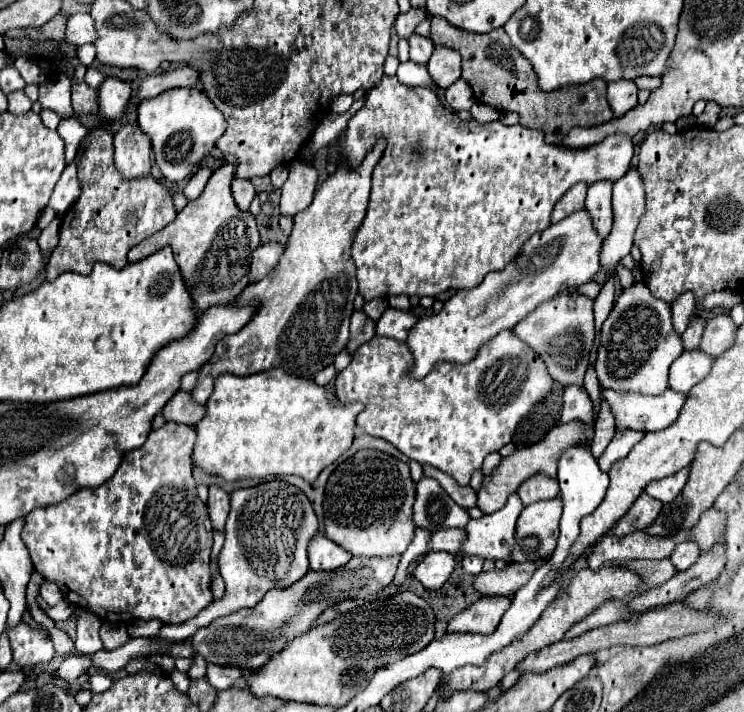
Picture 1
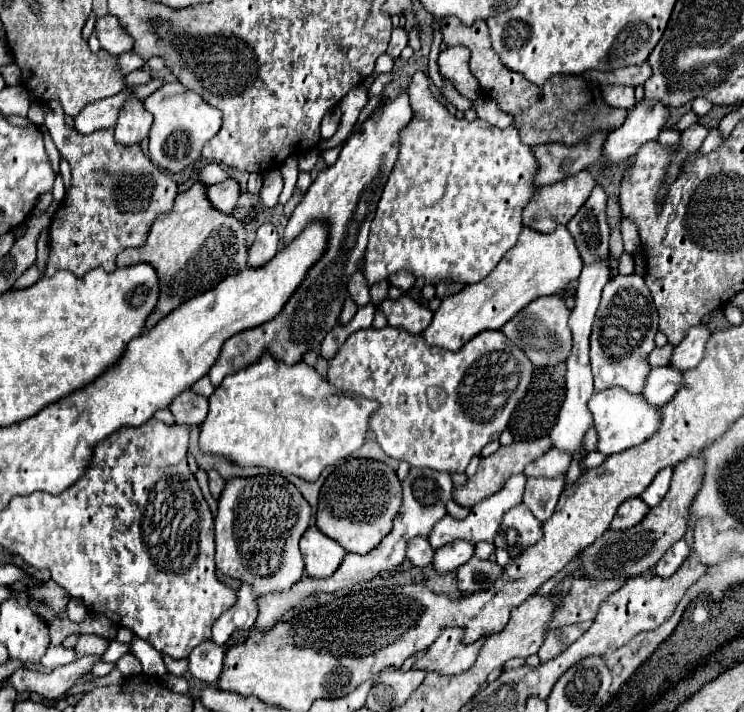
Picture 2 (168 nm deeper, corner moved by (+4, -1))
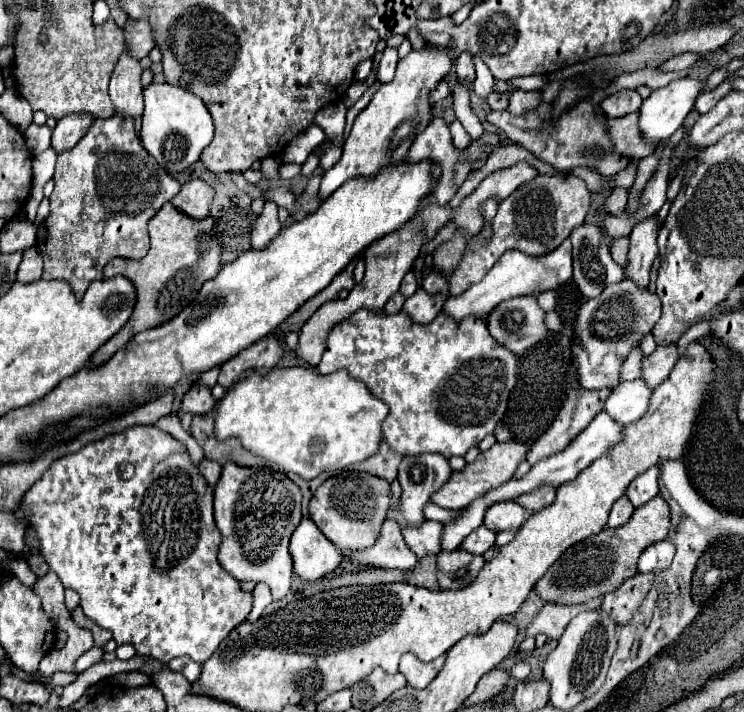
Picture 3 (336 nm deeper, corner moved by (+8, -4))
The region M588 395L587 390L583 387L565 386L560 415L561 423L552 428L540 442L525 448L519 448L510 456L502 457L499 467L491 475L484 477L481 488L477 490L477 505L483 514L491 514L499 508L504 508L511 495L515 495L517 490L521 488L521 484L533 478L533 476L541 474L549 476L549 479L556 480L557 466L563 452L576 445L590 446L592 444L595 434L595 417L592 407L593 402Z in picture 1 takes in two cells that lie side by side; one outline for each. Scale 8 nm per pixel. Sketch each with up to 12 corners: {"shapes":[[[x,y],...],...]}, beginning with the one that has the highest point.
{"shapes":[[[565,386],[561,423],[582,420],[595,425],[587,390]],[[560,423],[502,457],[477,490],[478,508],[504,508],[521,484],[556,480],[563,452],[590,446],[595,425]]]}

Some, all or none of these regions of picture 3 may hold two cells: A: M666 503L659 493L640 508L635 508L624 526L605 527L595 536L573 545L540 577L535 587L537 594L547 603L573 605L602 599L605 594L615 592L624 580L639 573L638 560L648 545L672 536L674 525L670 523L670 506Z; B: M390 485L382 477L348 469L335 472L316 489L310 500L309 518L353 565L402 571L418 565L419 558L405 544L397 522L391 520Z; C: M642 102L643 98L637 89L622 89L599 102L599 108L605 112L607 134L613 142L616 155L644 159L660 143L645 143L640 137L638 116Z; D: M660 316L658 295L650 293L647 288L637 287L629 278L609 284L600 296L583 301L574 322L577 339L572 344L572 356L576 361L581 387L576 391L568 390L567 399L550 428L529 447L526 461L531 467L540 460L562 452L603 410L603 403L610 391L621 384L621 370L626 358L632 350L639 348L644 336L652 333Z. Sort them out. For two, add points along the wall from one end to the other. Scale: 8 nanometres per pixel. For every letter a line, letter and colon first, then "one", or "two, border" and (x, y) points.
A: one
B: two, border (389, 515), (384, 520), (378, 537), (369, 547), (361, 551), (346, 550), (342, 552)
C: two, border (638, 111), (631, 111), (618, 117), (605, 117)
D: two, border (581, 387), (583, 386), (591, 390), (603, 388), (610, 390)

